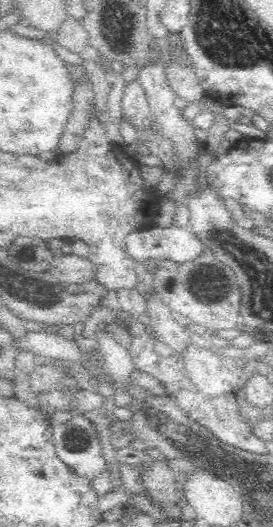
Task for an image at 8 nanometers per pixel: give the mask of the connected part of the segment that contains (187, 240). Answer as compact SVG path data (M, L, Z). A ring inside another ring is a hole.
M173 225L170 229L152 227L134 231L126 237L125 247L129 256L140 263L155 259L184 264L196 261L207 253L190 231Z

